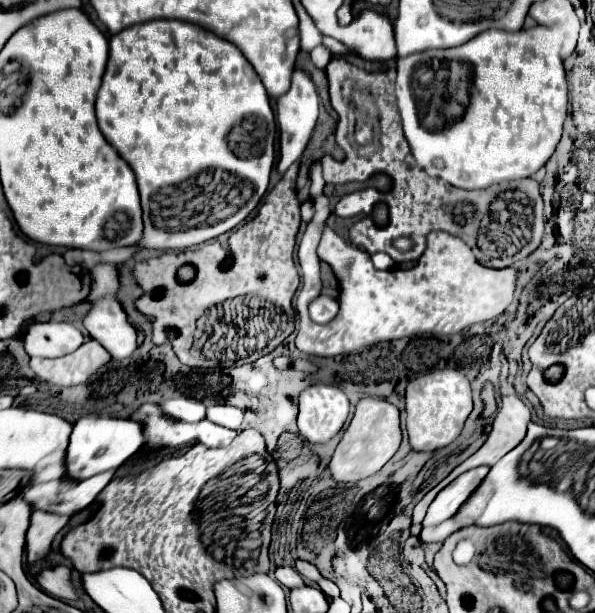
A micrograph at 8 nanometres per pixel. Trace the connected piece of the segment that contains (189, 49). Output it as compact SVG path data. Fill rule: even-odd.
M156 19L132 25L112 35L110 43L112 43L112 59L108 59L106 73L102 77L102 87L96 97L96 119L106 141L120 153L120 157L124 157L124 161L132 167L138 181L144 209L144 237L140 239L138 247L186 249L232 231L260 203L262 195L268 189L268 179L274 165L276 121L270 109L268 93L258 73L236 45L216 37L214 33L206 31L200 25L192 25L186 21ZM204 169L224 169L240 177L242 183L246 185L246 193L244 189L240 189L240 195L246 197L230 199L230 215L216 223L208 223L186 231L164 231L154 227L148 209L150 197L158 193L162 187L178 185Z

